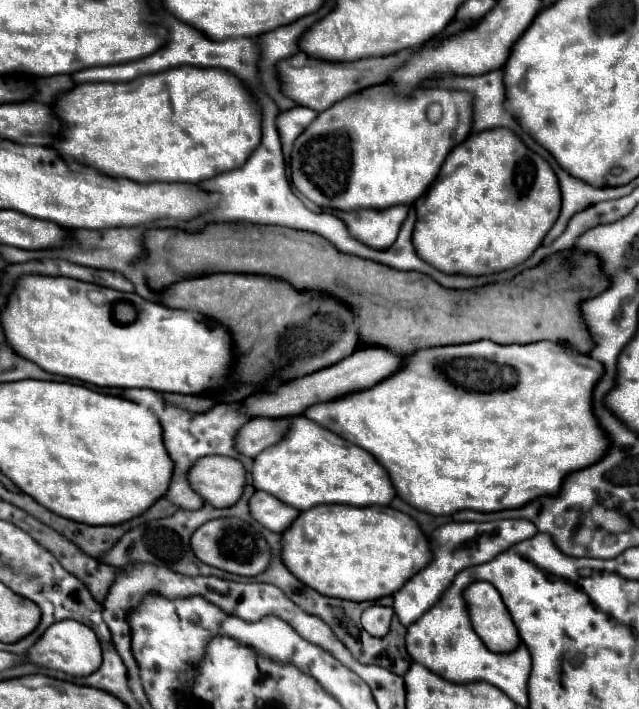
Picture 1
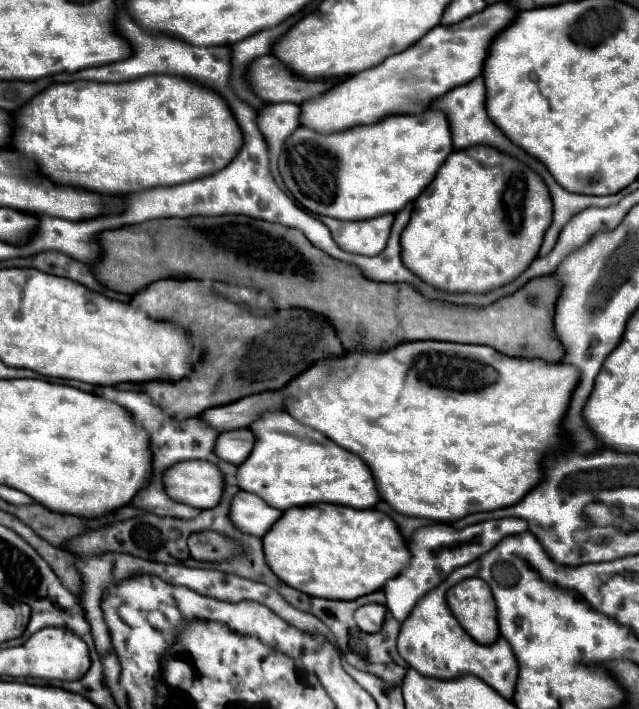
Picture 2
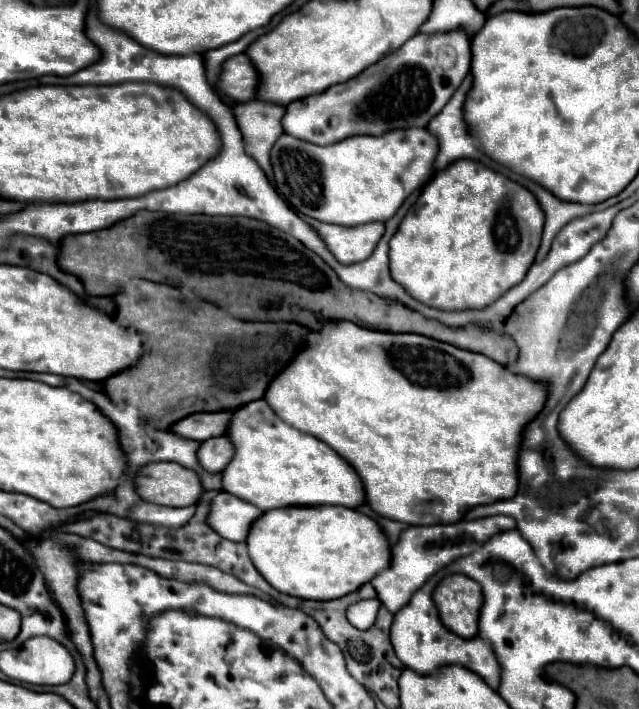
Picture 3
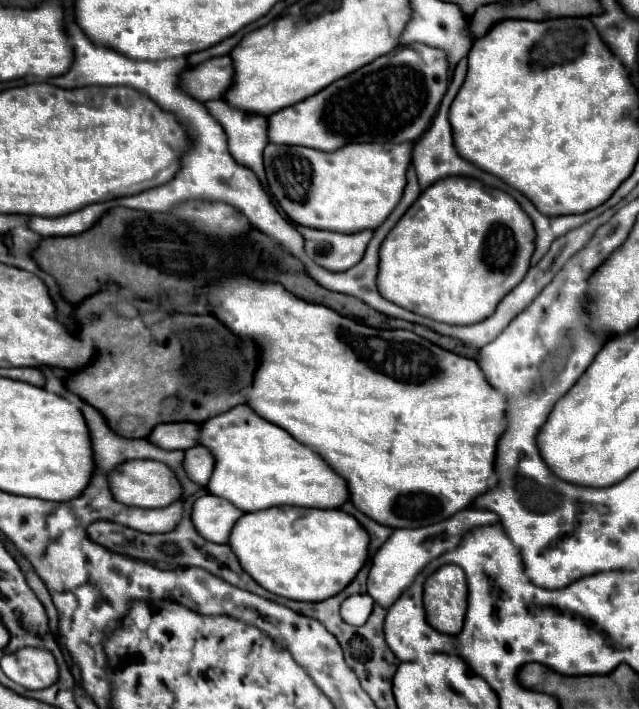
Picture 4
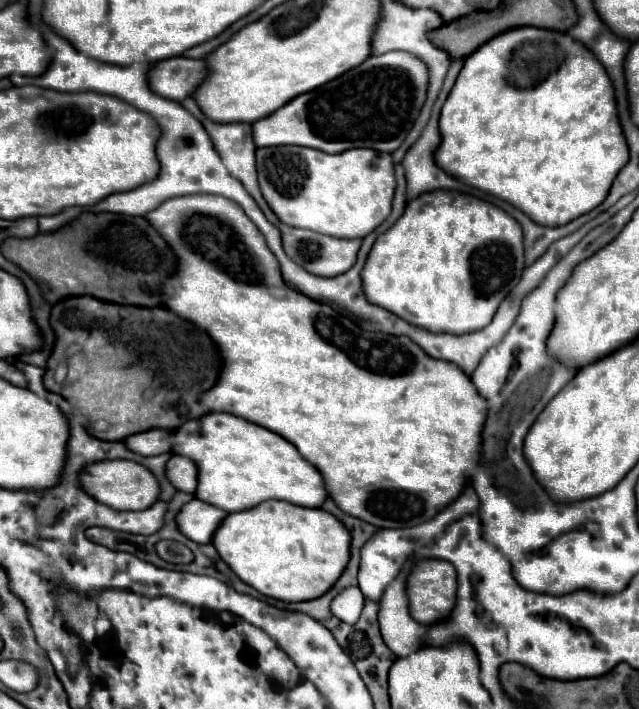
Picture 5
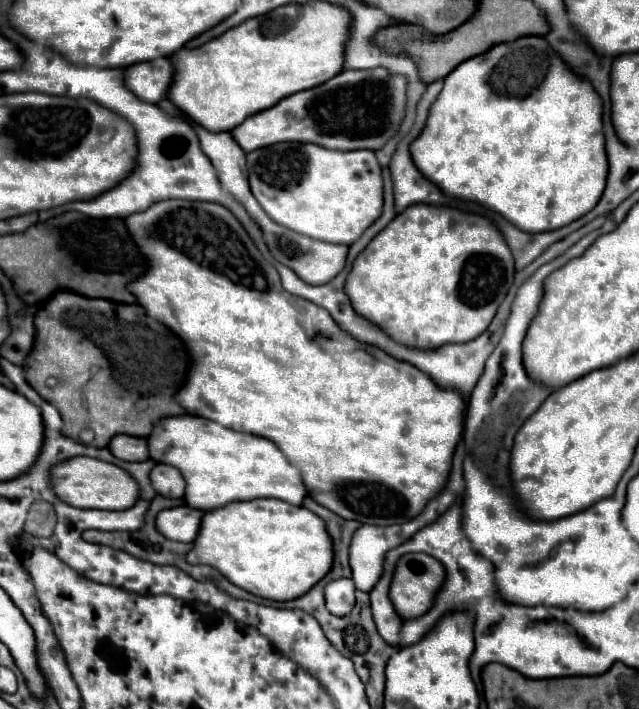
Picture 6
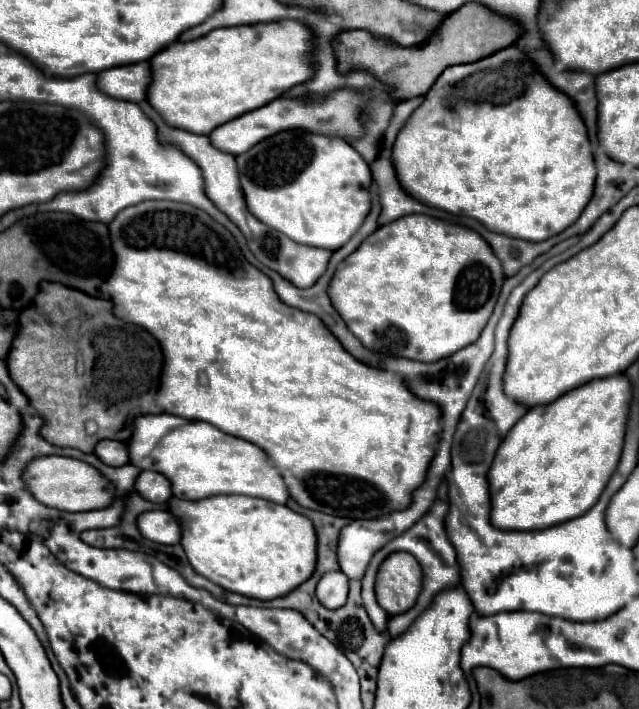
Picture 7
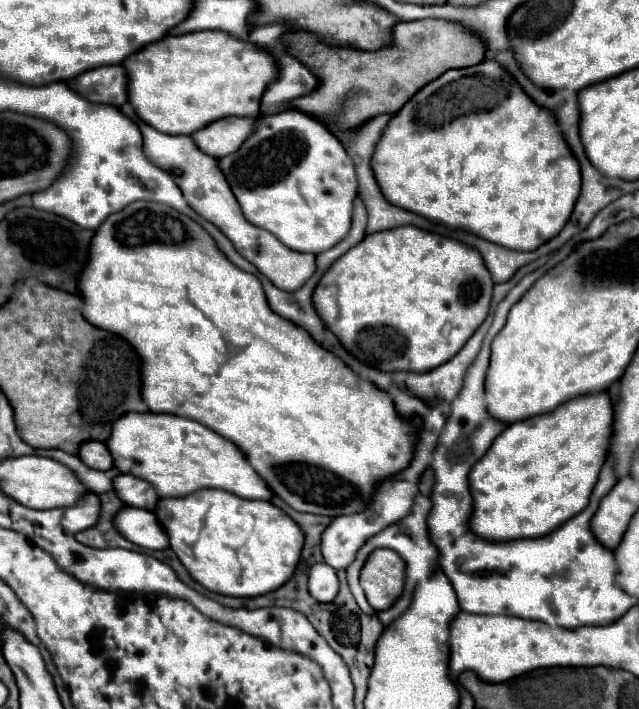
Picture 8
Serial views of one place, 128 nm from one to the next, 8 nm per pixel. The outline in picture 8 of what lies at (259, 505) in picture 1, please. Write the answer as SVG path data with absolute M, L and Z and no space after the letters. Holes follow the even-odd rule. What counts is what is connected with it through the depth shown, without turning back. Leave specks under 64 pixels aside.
M126 506L116 514L116 528L124 534L130 542L150 548L150 550L164 550L168 548L168 534L158 522L156 514L142 508Z

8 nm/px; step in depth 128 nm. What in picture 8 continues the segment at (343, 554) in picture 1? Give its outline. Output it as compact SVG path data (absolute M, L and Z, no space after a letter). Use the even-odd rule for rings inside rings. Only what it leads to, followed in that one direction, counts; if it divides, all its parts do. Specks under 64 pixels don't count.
M198 490L188 498L162 498L154 512L190 576L212 592L240 598L268 594L284 586L300 562L304 532L272 502L244 500L222 490Z

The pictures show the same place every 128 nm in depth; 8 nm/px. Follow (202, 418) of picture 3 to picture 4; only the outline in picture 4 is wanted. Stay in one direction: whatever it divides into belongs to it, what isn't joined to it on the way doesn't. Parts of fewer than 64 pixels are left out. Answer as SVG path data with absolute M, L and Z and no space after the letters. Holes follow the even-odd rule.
M196 422L160 424L148 436L148 440L152 440L164 450L188 450L198 444L198 438L200 438L200 424Z

